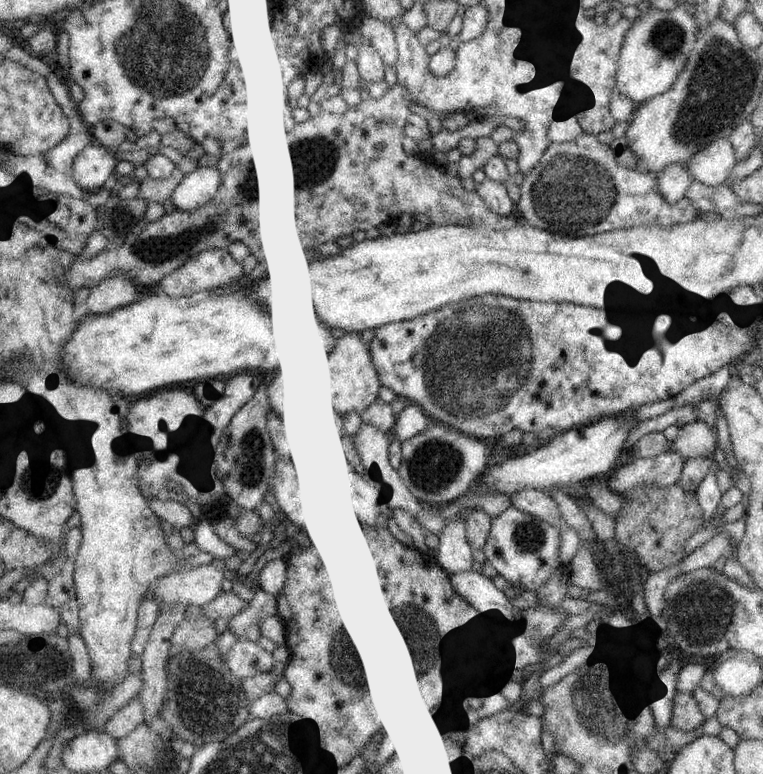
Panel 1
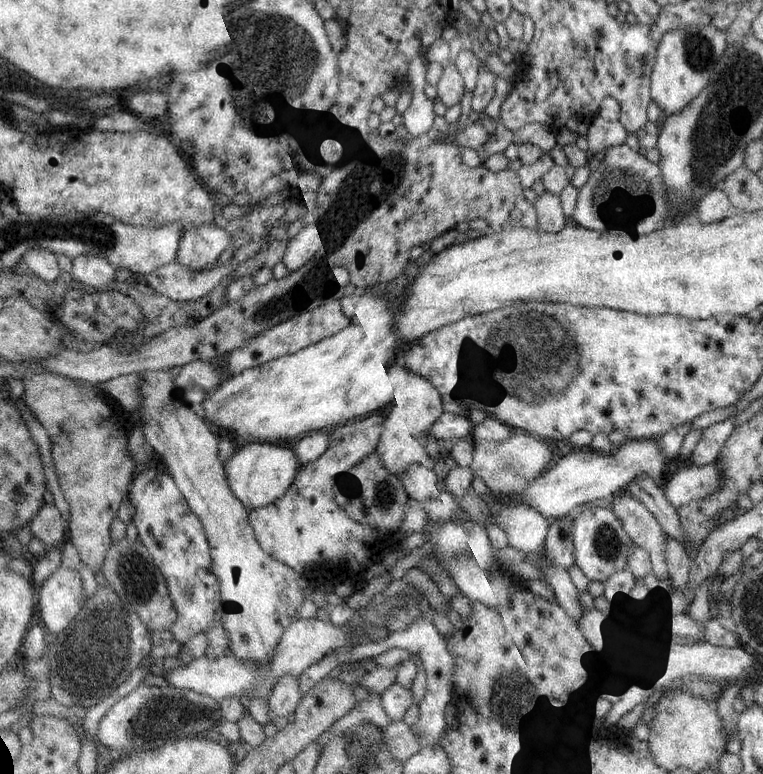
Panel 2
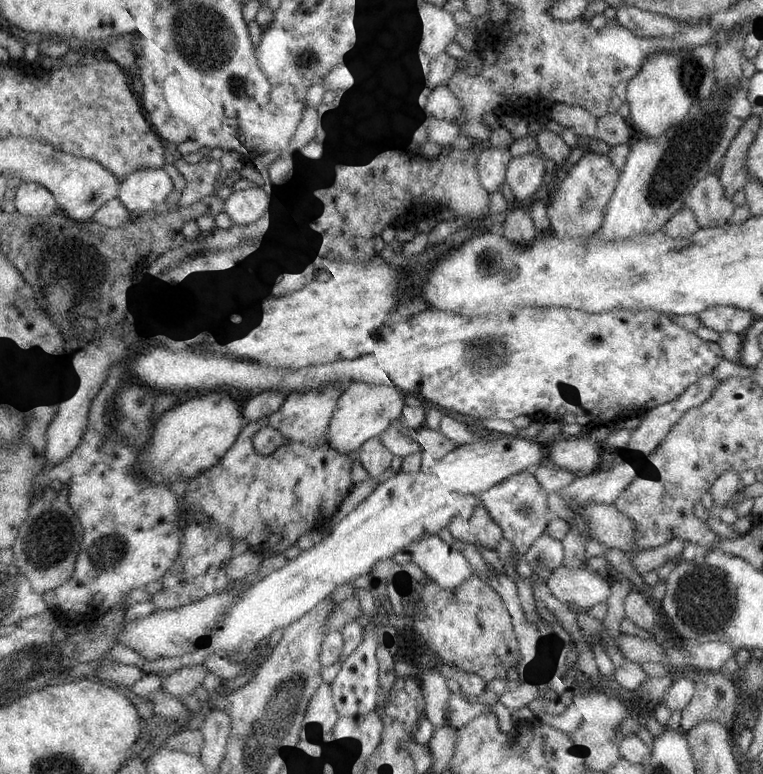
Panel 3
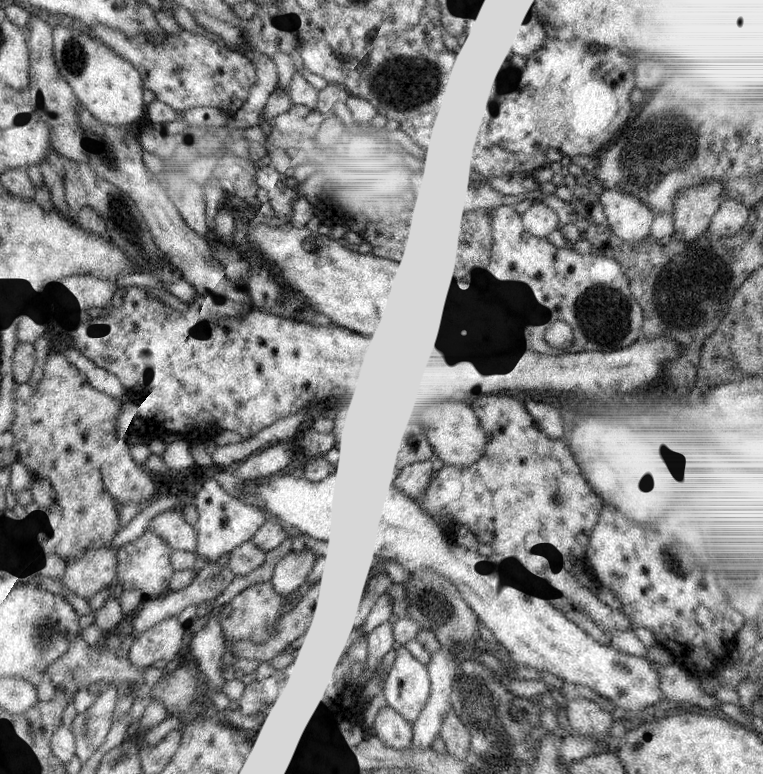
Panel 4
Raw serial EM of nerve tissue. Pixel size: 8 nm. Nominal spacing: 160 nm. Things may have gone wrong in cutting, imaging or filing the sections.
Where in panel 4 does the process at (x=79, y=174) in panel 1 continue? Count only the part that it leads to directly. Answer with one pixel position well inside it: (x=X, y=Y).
(x=627, y=218)

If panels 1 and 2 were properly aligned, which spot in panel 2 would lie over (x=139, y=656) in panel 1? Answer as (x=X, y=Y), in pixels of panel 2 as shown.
(x=293, y=702)

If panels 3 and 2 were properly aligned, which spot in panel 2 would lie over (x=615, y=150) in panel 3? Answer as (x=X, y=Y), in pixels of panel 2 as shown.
(x=643, y=153)

